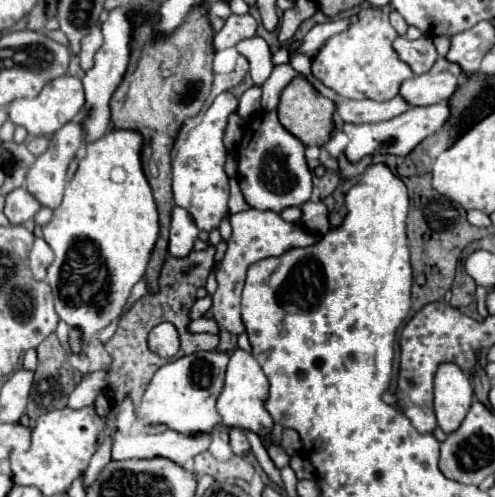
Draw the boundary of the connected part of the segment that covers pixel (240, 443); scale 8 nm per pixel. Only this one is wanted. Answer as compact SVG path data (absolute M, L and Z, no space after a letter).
M231 429L231 431L229 431L229 439L231 439L231 449L233 449L233 453L245 455L245 453L251 451L247 437L245 437L239 429Z

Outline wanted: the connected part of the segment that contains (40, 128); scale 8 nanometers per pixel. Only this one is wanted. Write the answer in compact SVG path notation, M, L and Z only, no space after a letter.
M63 75L63 77L47 83L35 99L15 99L7 111L9 111L11 121L15 125L25 127L31 135L53 135L65 123L73 121L75 115L83 109L83 105L85 105L85 93L83 93L81 79Z

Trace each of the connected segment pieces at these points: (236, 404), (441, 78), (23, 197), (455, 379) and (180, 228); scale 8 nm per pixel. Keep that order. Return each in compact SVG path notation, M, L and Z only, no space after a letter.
M243 349L233 351L231 359L229 359L227 375L225 375L225 389L217 399L217 411L223 419L223 423L229 427L251 429L265 439L265 435L269 435L269 431L273 431L273 425L275 425L269 411L265 411L267 397L269 397L269 381L265 377L261 365L257 363L257 359L253 359L253 355Z
M439 57L431 71L405 81L399 93L415 107L449 101L449 95L453 95L461 77L463 71L457 63L449 63L445 57Z
M17 187L7 195L5 215L13 225L21 225L27 219L33 219L39 207L41 205L37 203L37 199L33 199L33 195L29 195L29 191L25 191L23 187Z
M443 363L435 373L435 415L437 425L449 435L449 431L457 431L461 425L461 419L465 419L471 403L473 403L473 387L469 377L453 363Z
M173 207L169 229L169 255L185 257L193 249L193 241L197 239L199 229L193 223L193 217L181 209Z

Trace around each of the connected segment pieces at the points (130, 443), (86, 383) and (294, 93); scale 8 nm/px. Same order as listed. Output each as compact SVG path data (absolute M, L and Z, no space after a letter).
M165 431L159 435L128 435L119 433L113 443L113 459L147 459L167 457L175 463L185 463L207 451L211 445L211 433L205 435L181 435L179 431Z
M95 371L91 375L83 375L81 383L69 395L69 403L73 405L73 409L81 409L81 407L93 405L95 397L105 387L107 387L107 373L105 371Z
M295 77L287 87L285 91L281 93L281 101L279 101L279 121L281 125L293 133L297 139L301 139L305 145L317 145L317 147L323 147L329 139L331 139L331 133L333 133L333 115L337 111L337 105L335 101L323 97L313 85L309 85L309 81L305 77Z

